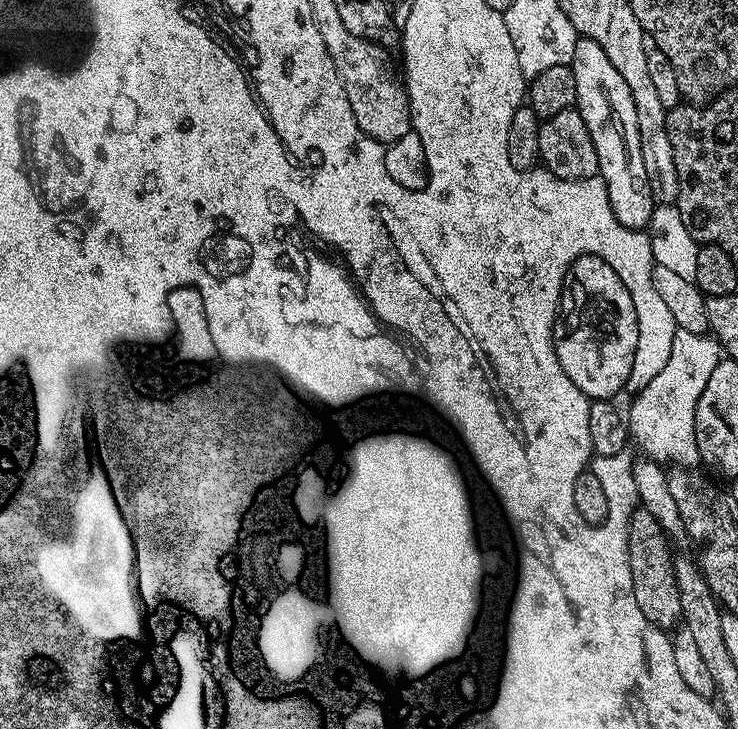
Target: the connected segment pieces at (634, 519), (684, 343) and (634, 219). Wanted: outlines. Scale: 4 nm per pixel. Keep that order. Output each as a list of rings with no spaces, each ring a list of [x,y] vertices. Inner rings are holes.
[[[642,506],[633,512],[627,528],[630,574],[634,578],[634,598],[638,598],[638,607],[653,626],[665,630],[675,629],[681,623],[682,598],[678,598],[678,578],[674,576],[674,552],[668,549],[669,538],[662,526],[658,526],[658,518],[654,518],[654,514]]]
[[[690,330],[676,331],[666,366],[635,393],[636,401],[626,412],[631,439],[644,447],[645,457],[681,468],[695,468],[701,463],[694,414],[698,410],[698,398],[702,398],[702,390],[706,390],[706,381],[721,359],[722,349],[715,336]]]
[[[587,38],[577,39],[570,67],[576,87],[574,107],[582,114],[586,130],[590,130],[590,138],[594,142],[594,150],[600,163],[598,175],[609,191],[614,216],[624,227],[647,229],[658,205],[652,197],[650,178],[646,178],[646,165],[642,163],[638,114],[634,110],[630,86],[626,86],[622,74],[614,70],[614,62],[606,58],[606,50],[602,50],[598,42]]]

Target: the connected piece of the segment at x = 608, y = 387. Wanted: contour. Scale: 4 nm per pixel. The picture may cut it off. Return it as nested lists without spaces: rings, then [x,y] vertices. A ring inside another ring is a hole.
[[[579,256],[568,268],[568,276],[564,279],[560,312],[562,327],[556,340],[556,353],[570,382],[574,382],[589,401],[606,400],[615,397],[615,392],[625,391],[630,366],[634,366],[634,350],[638,350],[638,318],[634,314],[634,302],[630,302],[630,290],[618,274],[601,257]]]

